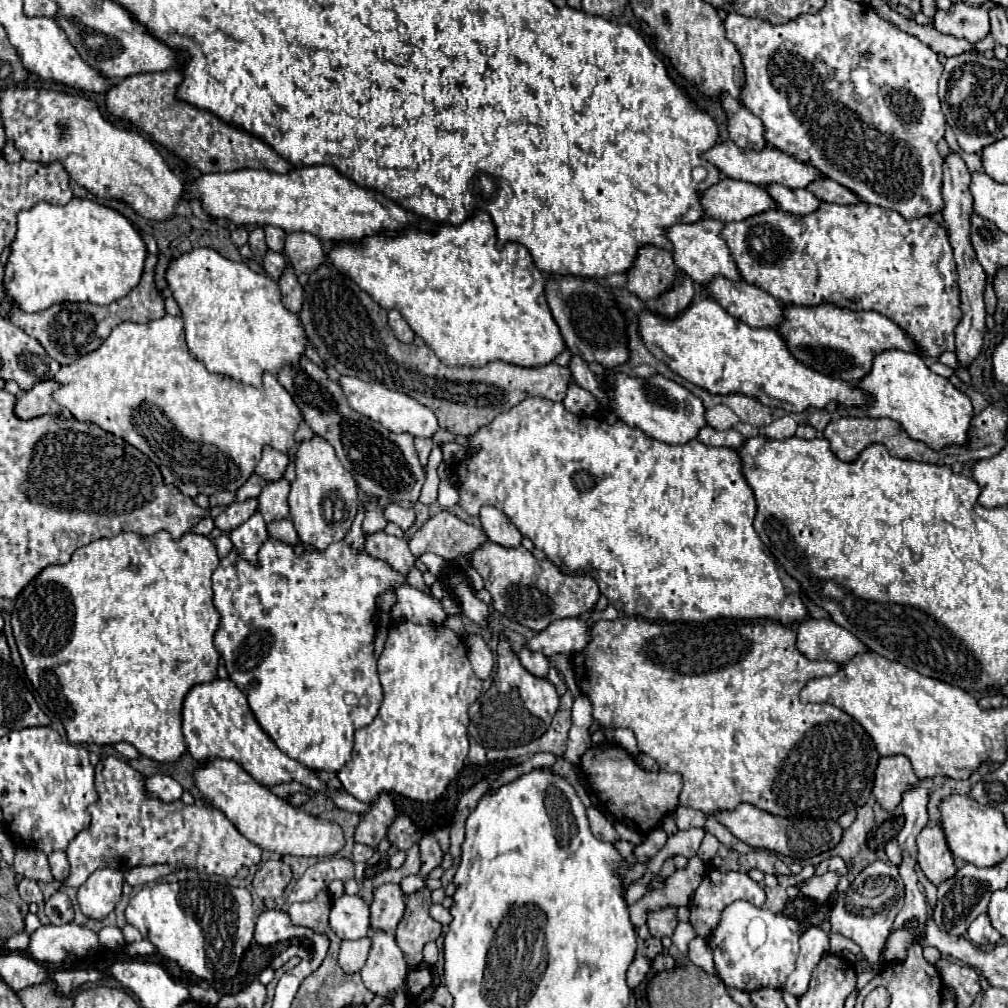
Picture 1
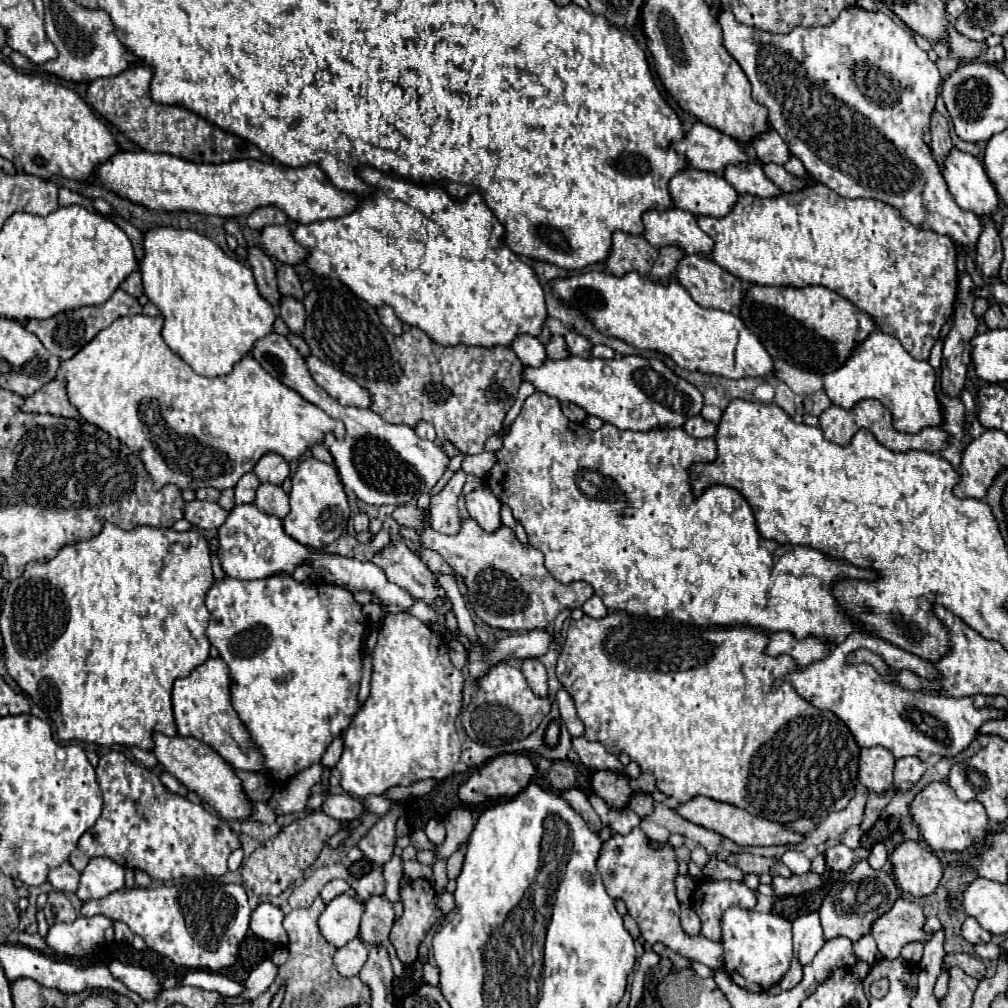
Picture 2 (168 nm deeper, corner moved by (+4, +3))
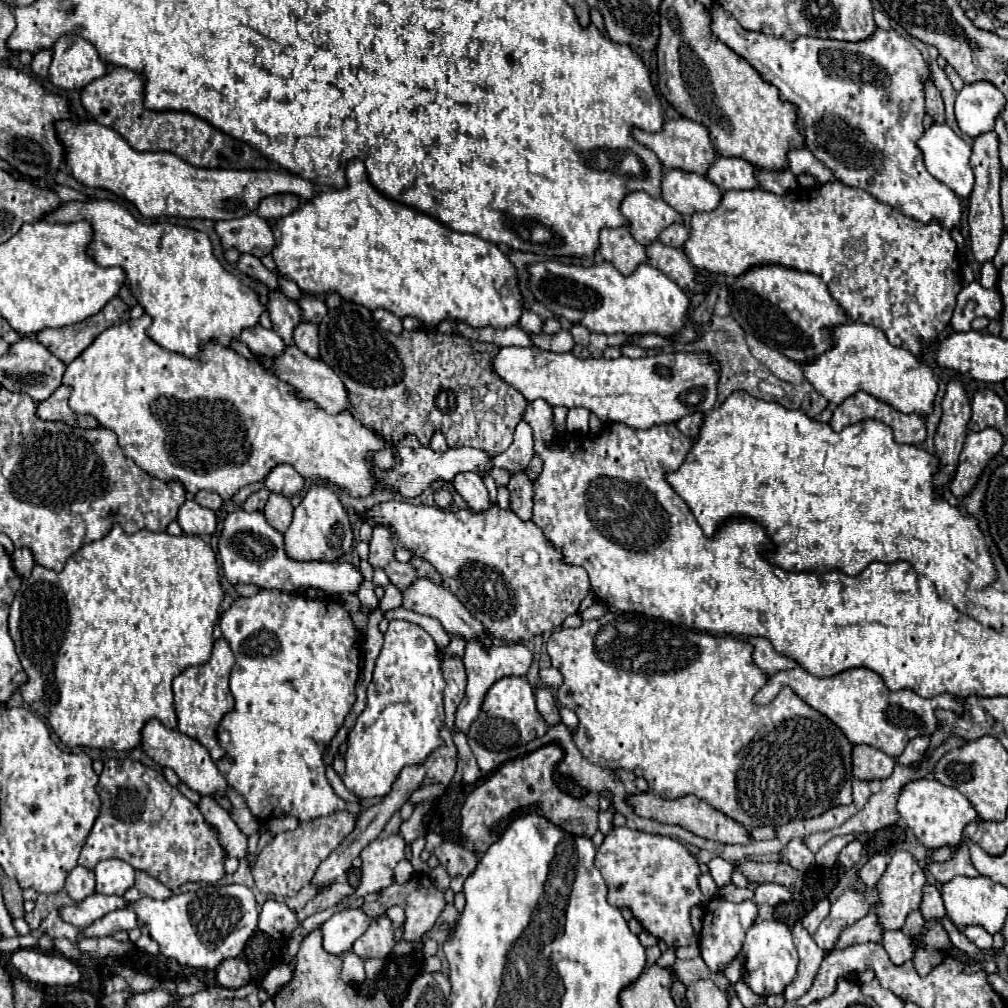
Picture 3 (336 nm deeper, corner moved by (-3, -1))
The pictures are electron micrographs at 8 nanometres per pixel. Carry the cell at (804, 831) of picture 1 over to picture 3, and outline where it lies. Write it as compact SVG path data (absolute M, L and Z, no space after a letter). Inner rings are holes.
M642 792L642 794L632 794L628 798L632 810L636 816L640 818L652 818L652 820L658 820L662 824L676 824L676 826L682 826L686 830L690 830L692 834L700 836L700 838L708 838L708 840L716 840L716 842L722 842L722 844L748 844L750 842L750 836L748 836L748 830L734 822L732 818L724 816L722 812L718 812L716 808L712 808L710 804L706 804L704 800L688 794L688 796L680 796L676 800L668 800L668 798L660 798L656 794L650 794L650 792Z

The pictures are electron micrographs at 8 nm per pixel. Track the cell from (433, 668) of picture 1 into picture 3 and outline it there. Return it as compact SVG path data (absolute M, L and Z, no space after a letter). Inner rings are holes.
M390 620L372 682L366 688L366 708L348 734L344 784L350 792L360 798L386 796L404 766L422 764L442 744L438 726L444 724L444 686L432 636L418 624Z

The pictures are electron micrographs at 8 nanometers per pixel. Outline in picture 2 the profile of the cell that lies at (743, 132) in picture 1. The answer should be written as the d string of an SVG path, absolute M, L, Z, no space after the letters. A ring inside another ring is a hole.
M771 128L763 134L757 134L751 142L757 158L761 162L775 162L775 164L785 164L787 158L791 156L789 154L789 148L785 148L785 142L781 140L781 136Z

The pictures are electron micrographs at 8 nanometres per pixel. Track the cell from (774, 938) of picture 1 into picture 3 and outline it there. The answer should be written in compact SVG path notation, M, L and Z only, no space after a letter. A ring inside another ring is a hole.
M754 922L752 928L746 932L746 940L742 944L746 964L742 978L746 984L760 996L778 996L784 992L788 984L794 982L798 972L798 952L792 942L790 928L782 922Z

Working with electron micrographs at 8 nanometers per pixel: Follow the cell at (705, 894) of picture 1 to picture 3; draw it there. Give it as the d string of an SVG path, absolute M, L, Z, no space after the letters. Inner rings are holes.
M716 896L704 906L704 926L700 932L700 950L702 950L702 960L710 972L724 972L724 968L738 956L746 930L754 924L756 916L758 916L758 910L752 904L752 900L734 904L734 902L728 902Z

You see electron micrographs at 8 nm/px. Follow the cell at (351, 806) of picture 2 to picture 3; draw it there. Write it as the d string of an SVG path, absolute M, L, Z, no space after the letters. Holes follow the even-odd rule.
M262 590L252 598L232 602L230 610L220 618L224 638L236 656L230 674L230 690L234 708L218 728L216 738L224 748L224 758L216 760L226 782L246 800L256 820L266 822L276 816L294 816L296 820L312 820L330 816L338 810L358 814L360 804L338 798L324 776L324 750L350 712L356 694L354 686L360 672L360 638L350 614L334 600L312 600L304 594L288 594L280 590Z

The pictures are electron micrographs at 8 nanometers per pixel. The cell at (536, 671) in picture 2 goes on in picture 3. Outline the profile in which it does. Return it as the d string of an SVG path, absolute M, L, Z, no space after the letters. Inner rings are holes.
M540 688L540 690L536 690L536 704L538 704L538 712L542 714L542 718L546 720L548 726L556 726L556 724L560 724L558 708L556 708L554 696L550 694L548 688Z

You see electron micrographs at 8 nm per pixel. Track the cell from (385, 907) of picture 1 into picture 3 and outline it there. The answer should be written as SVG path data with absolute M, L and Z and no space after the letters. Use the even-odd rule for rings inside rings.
M380 916L372 920L368 930L352 944L352 952L362 960L368 960L368 958L388 960L394 944L396 942L394 942L392 922L386 916Z

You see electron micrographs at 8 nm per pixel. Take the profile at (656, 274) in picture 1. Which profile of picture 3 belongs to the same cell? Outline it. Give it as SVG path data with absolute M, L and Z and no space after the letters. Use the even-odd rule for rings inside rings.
M626 226L618 228L602 228L600 230L600 248L598 254L612 262L616 270L624 276L630 276L638 264L646 262L646 252L644 246L638 244Z

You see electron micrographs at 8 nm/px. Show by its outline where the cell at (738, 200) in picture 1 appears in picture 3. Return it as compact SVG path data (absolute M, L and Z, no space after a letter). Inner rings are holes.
M664 170L660 188L662 200L682 216L714 210L722 196L722 190L716 188L708 178L684 170Z

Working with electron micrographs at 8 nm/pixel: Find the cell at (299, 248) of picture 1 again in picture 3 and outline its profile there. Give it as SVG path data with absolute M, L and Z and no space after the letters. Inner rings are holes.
M248 214L234 220L220 220L214 224L224 250L236 248L240 254L248 252L258 258L270 254L272 250L272 228L258 214Z

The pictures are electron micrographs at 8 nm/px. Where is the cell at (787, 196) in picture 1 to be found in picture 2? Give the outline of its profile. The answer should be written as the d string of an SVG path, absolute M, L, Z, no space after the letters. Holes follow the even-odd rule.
M737 164L737 166L729 166L723 172L725 180L729 180L729 184L733 184L733 188L739 194L753 194L759 198L773 198L773 196L781 196L781 188L777 184L773 184L761 166L755 164Z

